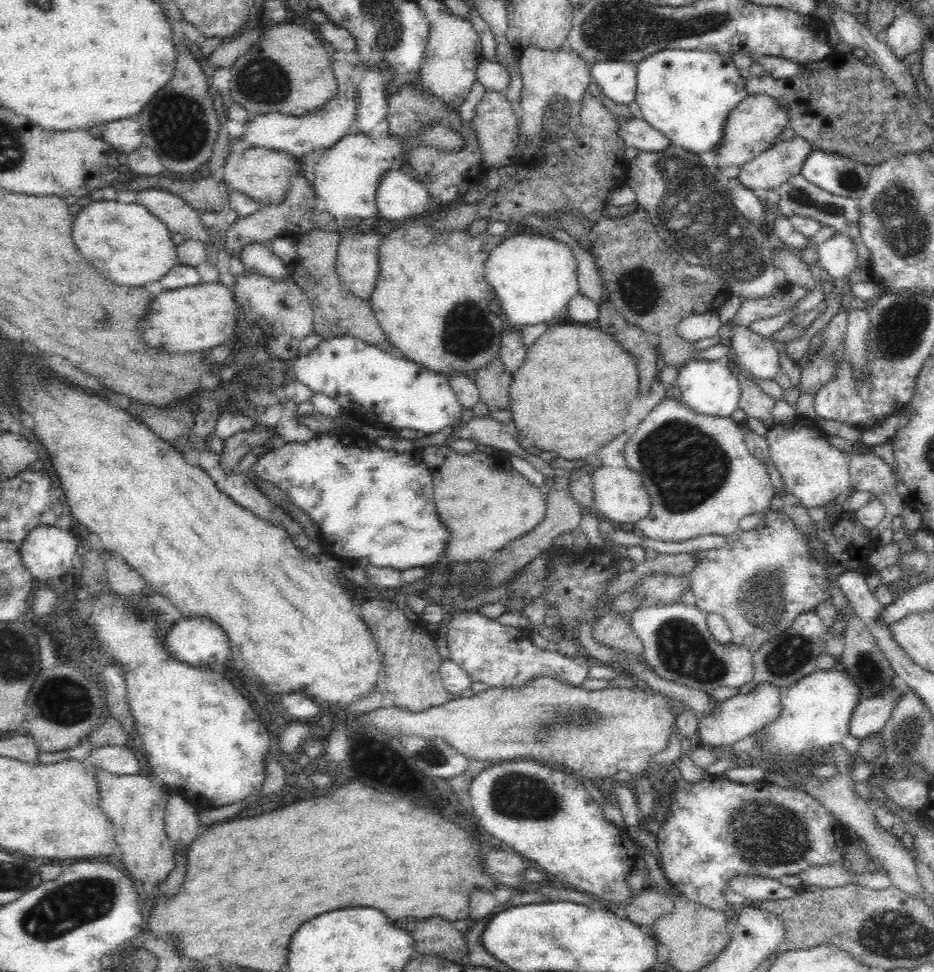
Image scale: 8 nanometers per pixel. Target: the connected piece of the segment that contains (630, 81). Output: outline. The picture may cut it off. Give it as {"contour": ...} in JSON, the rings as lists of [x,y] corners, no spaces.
{"contour":[[[596,61],[591,68],[591,78],[601,88],[601,97],[628,105],[635,100],[636,68],[630,61]]]}

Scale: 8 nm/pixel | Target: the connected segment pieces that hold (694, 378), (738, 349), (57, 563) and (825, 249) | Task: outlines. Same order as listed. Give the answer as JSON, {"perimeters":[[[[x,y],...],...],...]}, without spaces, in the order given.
{"perimeters":[[[[688,360],[679,368],[675,395],[698,414],[730,417],[740,406],[740,381],[724,360]]],[[[732,325],[730,344],[731,357],[753,380],[774,381],[782,372],[780,355],[775,340],[755,333],[748,327]]],[[[36,526],[19,544],[18,555],[20,555],[20,561],[36,581],[44,582],[51,578],[62,577],[72,568],[74,554],[82,546],[80,544],[82,536],[84,534],[80,530],[70,532],[56,526]]],[[[836,233],[827,241],[821,243],[815,258],[823,270],[832,276],[836,284],[844,285],[856,268],[856,246],[848,235]]]]}

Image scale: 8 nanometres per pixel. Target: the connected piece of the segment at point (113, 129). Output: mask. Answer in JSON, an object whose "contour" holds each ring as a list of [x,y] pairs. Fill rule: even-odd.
{"contour":[[[136,118],[108,122],[100,128],[102,128],[102,138],[112,144],[118,152],[130,154],[142,146],[142,130]]]}

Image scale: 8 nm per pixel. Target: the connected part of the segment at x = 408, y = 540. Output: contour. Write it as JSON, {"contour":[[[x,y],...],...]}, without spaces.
{"contour":[[[318,435],[304,444],[284,444],[282,448],[262,453],[250,468],[262,479],[283,490],[288,498],[304,510],[320,530],[322,549],[342,556],[360,566],[436,569],[442,563],[448,530],[440,526],[433,497],[431,472],[423,462],[419,450],[401,454],[396,450],[381,450],[374,444],[352,444],[344,435]]]}

